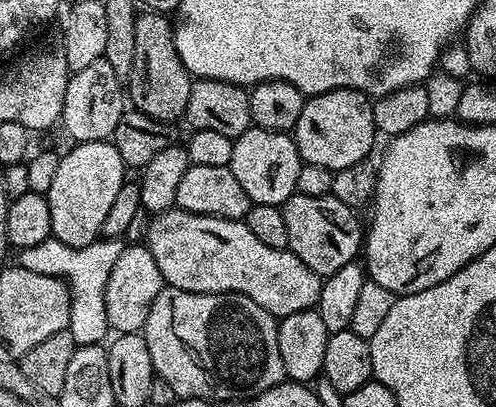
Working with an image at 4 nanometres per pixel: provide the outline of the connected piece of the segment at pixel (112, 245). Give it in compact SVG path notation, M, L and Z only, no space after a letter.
M51 237L40 241L40 245L24 247L17 252L17 266L32 273L51 275L68 284L72 292L68 330L79 347L102 343L111 334L108 309L104 309L104 291L108 289L108 277L112 274L112 265L116 265L116 257L120 257L123 246L122 239L103 238L87 247L73 247Z

